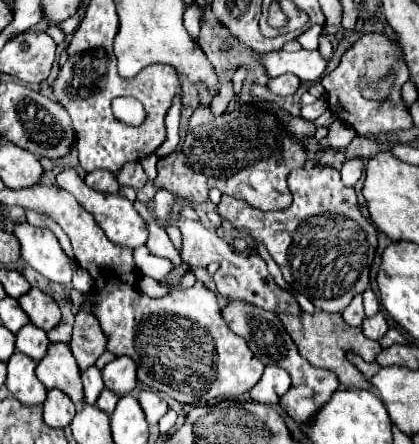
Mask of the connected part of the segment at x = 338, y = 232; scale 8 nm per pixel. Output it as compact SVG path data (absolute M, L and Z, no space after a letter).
M316 165L314 169L294 169L288 177L290 193L294 197L288 209L260 211L246 201L222 195L218 213L238 231L250 233L254 239L262 241L278 263L284 281L306 295L316 309L342 313L354 295L362 293L370 283L370 267L378 247L378 229L362 215L354 187L350 191L340 181L340 171Z

